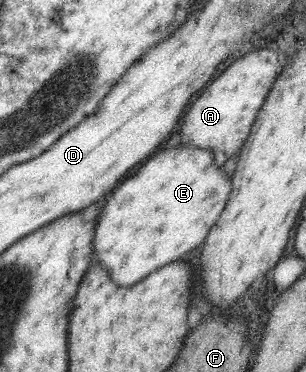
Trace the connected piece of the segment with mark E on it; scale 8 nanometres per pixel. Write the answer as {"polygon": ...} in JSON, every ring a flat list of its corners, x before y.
{"polygon":[[177,145,170,150,162,150,156,156,148,158,140,170,126,178,120,185,117,185,107,198,106,203,100,209,98,224,94,227,93,260,95,264,104,266,108,278,116,286,132,286,146,278,150,272,154,272,161,266,174,260,179,260,184,252,197,249,204,242,206,232,218,219,228,193,231,191,231,176,220,170,214,162,212,152,206,148,188,147]]}

